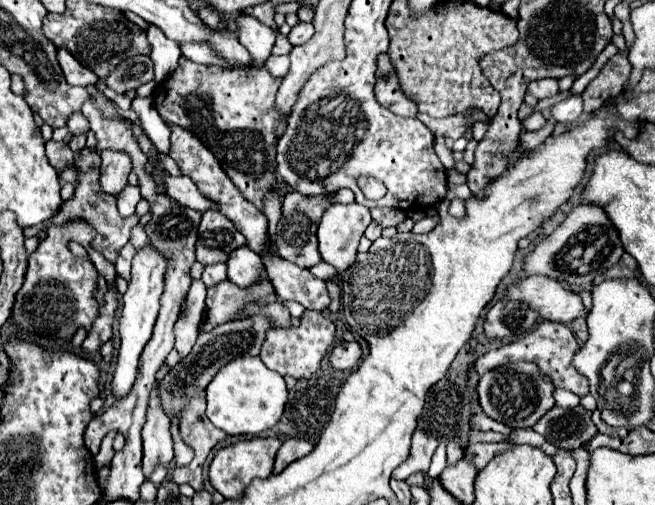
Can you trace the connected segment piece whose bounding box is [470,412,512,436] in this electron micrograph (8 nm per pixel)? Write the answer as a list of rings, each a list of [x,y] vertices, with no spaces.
[[[482,412],[470,418],[470,428],[472,428],[472,430],[482,430],[482,432],[492,430],[492,432],[500,432],[500,434],[504,434],[504,436],[512,432],[512,428],[508,428],[508,426],[504,426],[504,424],[492,420],[492,418],[488,418],[488,416],[484,416]]]

